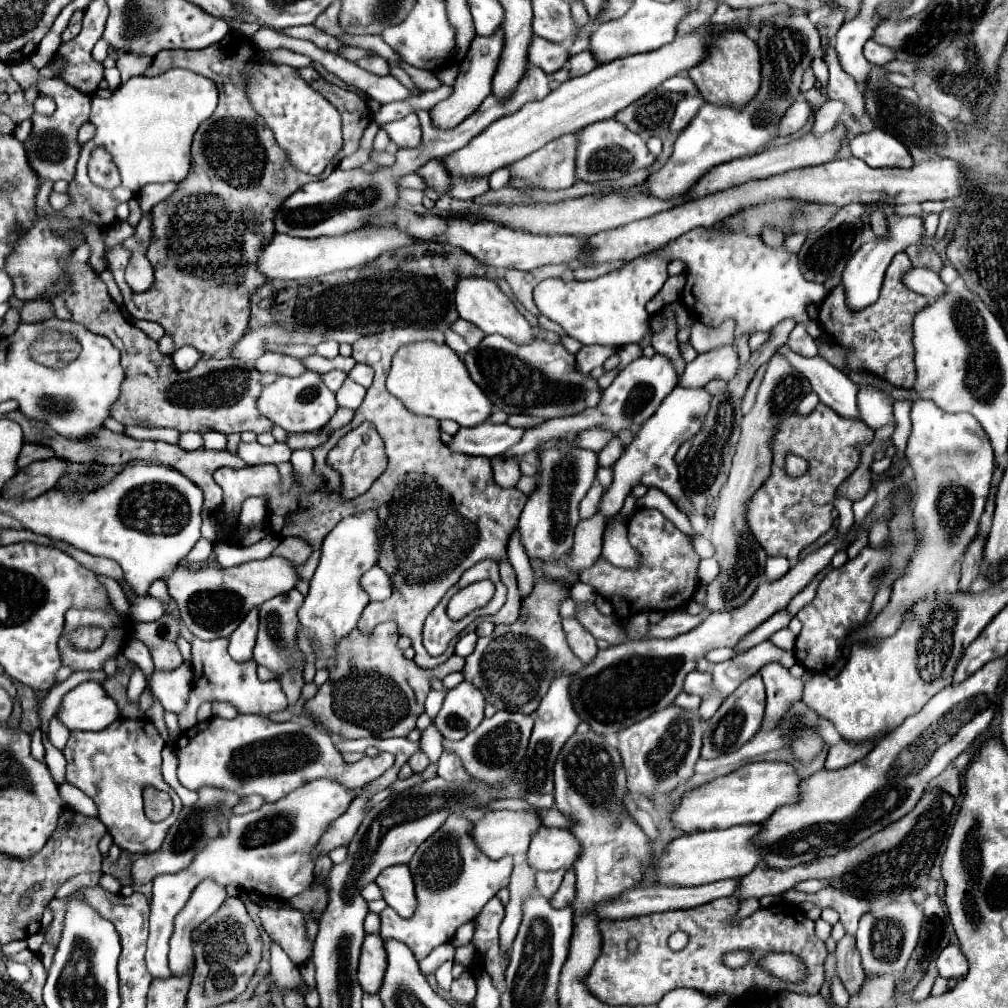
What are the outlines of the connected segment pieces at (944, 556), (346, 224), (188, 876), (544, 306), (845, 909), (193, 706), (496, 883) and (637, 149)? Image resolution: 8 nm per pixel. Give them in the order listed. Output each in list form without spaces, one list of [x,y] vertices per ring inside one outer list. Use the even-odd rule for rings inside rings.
[[[918,399],[912,403],[912,435],[906,447],[906,459],[914,469],[916,479],[916,507],[914,519],[922,521],[918,535],[918,553],[910,559],[910,565],[892,587],[888,607],[874,619],[872,625],[856,631],[848,637],[844,657],[848,657],[852,643],[864,637],[892,635],[900,627],[902,615],[912,609],[916,599],[932,593],[936,585],[946,577],[956,559],[966,551],[968,543],[978,533],[978,521],[984,513],[986,497],[990,493],[990,481],[994,471],[994,451],[982,425],[970,413],[946,413],[932,401]]]
[[[528,65],[526,73],[522,75],[520,83],[516,85],[514,93],[508,99],[500,99],[494,93],[490,93],[482,101],[482,105],[468,119],[464,119],[460,123],[460,127],[454,127],[454,129],[438,129],[430,121],[428,111],[418,111],[420,125],[424,125],[424,131],[426,131],[426,141],[422,141],[420,147],[404,149],[402,155],[396,155],[394,165],[380,167],[374,173],[366,173],[362,169],[350,169],[350,171],[334,169],[334,173],[328,175],[326,179],[304,185],[304,189],[300,189],[300,191],[296,191],[296,195],[288,197],[284,207],[280,207],[280,211],[276,213],[276,221],[274,221],[276,231],[292,235],[292,237],[322,237],[322,235],[338,235],[338,233],[354,231],[354,229],[362,227],[370,215],[380,213],[398,201],[398,195],[400,195],[398,181],[404,175],[416,173],[424,163],[428,163],[434,157],[446,157],[446,155],[458,151],[472,137],[476,137],[480,131],[484,131],[492,121],[518,111],[524,103],[544,99],[544,95],[550,93],[548,83],[550,83],[550,79],[544,71],[540,71],[540,67]]]
[[[318,779],[310,781],[280,801],[264,803],[258,811],[246,815],[232,815],[228,833],[220,833],[194,855],[188,869],[160,875],[154,879],[152,913],[150,913],[150,937],[146,951],[146,965],[154,979],[168,979],[168,939],[172,937],[174,917],[182,911],[192,891],[204,879],[212,879],[218,885],[238,885],[246,891],[256,891],[262,897],[276,897],[288,901],[302,893],[314,881],[312,851],[324,835],[326,827],[336,821],[352,803],[352,795],[338,783]]]
[[[638,257],[630,261],[626,267],[616,269],[612,273],[606,273],[594,281],[562,281],[562,279],[544,279],[536,289],[534,289],[534,301],[540,309],[542,315],[548,319],[556,321],[558,325],[564,327],[564,331],[578,339],[584,345],[614,345],[622,347],[628,343],[638,343],[648,329],[648,313],[646,313],[646,303],[662,289],[662,283],[668,279],[666,271],[666,261],[662,257]]]
[[[824,887],[814,894],[790,890],[785,892],[782,898],[786,902],[797,905],[804,901],[810,901],[810,903],[818,905],[820,909],[826,909],[826,907],[834,909],[840,915],[840,923],[844,925],[848,935],[856,935],[860,917],[870,911],[870,903],[866,899],[858,899],[854,895],[848,895],[838,889],[830,889],[830,887]]]
[[[192,637],[192,673],[194,673],[194,687],[188,697],[188,705],[184,711],[180,711],[180,729],[186,731],[188,727],[194,727],[194,717],[198,707],[204,701],[224,701],[238,709],[238,713],[254,713],[268,717],[270,713],[280,713],[288,707],[286,695],[280,687],[280,681],[260,681],[256,675],[256,663],[236,663],[228,655],[228,639],[210,639],[202,641],[198,637]]]
[[[452,813],[444,825],[418,847],[412,863],[408,863],[418,897],[418,909],[412,919],[402,919],[388,906],[380,913],[382,939],[398,939],[406,943],[418,961],[422,961],[434,947],[448,943],[462,923],[478,917],[496,891],[508,887],[512,857],[502,857],[498,861],[486,857],[472,839],[472,827],[474,821],[462,813]]]
[[[616,119],[598,121],[576,133],[578,149],[576,149],[576,179],[580,181],[602,181],[602,179],[620,179],[626,173],[636,169],[646,169],[654,163],[654,155],[648,151],[646,143],[632,135],[626,127],[620,127]]]

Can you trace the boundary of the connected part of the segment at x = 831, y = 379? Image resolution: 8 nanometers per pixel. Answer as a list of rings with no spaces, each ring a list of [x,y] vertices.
[[[786,345],[778,347],[778,353],[782,357],[786,357],[788,363],[812,383],[814,393],[820,397],[820,401],[824,405],[832,407],[842,417],[860,419],[860,413],[856,407],[858,385],[852,383],[840,369],[832,367],[820,355],[808,359],[808,357],[802,357],[802,355],[790,351]]]

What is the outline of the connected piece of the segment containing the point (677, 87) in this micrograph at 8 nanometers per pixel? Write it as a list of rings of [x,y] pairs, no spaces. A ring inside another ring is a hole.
[[[676,75],[676,77],[670,77],[666,79],[662,85],[660,85],[662,91],[676,91],[676,93],[688,93],[688,95],[696,95],[698,89],[694,85],[694,81],[688,77],[688,75]]]

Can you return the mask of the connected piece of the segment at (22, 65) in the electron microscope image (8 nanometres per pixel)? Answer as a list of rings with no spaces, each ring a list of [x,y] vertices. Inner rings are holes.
[[[20,57],[18,61],[14,61],[10,65],[10,71],[12,71],[12,77],[18,81],[18,85],[24,91],[30,89],[30,87],[34,87],[40,95],[48,95],[56,103],[56,113],[52,117],[44,117],[44,115],[38,115],[38,113],[32,115],[32,121],[34,121],[32,135],[24,143],[32,169],[42,179],[72,181],[74,173],[76,173],[76,159],[80,155],[80,143],[76,141],[76,133],[78,133],[80,125],[88,121],[88,115],[90,115],[90,97],[86,97],[84,93],[80,93],[74,87],[66,87],[66,83],[60,77],[54,77],[54,79],[40,77],[38,69],[30,63],[28,57]]]

